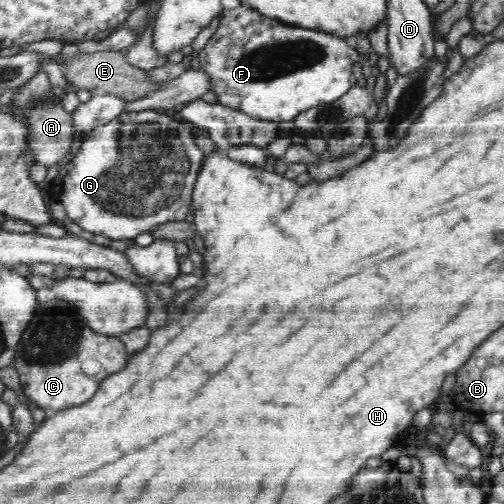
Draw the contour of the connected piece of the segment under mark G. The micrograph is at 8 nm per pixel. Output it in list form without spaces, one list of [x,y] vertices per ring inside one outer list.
[[[163,110],[122,112],[114,120],[92,129],[77,154],[65,164],[51,184],[53,197],[65,206],[68,218],[88,232],[110,239],[134,239],[166,222],[180,222],[192,214],[192,193],[204,166],[204,152],[194,143],[192,125],[176,121]]]

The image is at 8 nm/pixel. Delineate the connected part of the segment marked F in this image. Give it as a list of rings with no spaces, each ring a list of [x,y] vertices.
[[[245,5],[235,9],[224,9],[221,13],[219,25],[216,32],[211,36],[211,39],[206,43],[204,48],[199,50],[199,60],[204,72],[209,74],[210,88],[217,95],[218,103],[224,105],[225,108],[234,109],[236,112],[244,113],[249,117],[257,118],[262,121],[291,122],[305,110],[314,108],[320,104],[326,104],[338,100],[340,96],[344,96],[348,90],[352,88],[363,76],[362,74],[362,59],[355,51],[349,40],[340,38],[328,31],[308,30],[311,27],[296,27],[295,25],[281,22],[279,19],[268,18],[259,10],[254,10]]]

